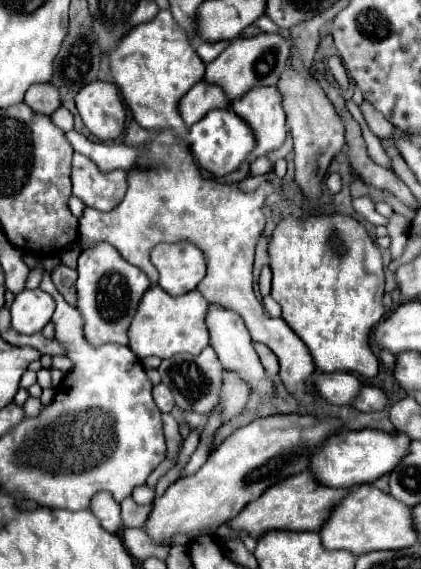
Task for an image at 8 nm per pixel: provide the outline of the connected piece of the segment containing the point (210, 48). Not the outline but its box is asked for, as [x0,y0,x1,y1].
[196,40,230,62]

